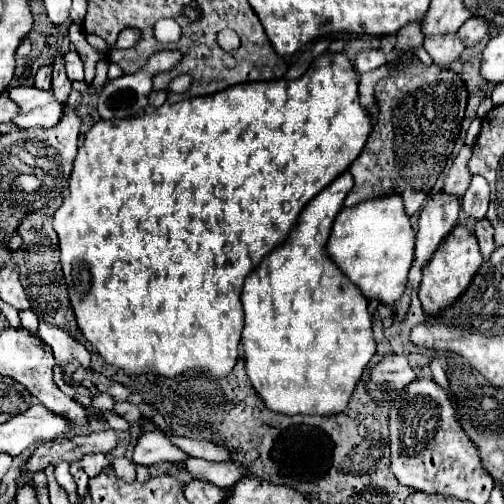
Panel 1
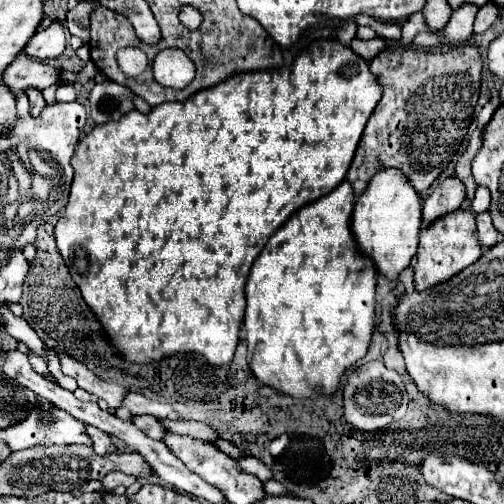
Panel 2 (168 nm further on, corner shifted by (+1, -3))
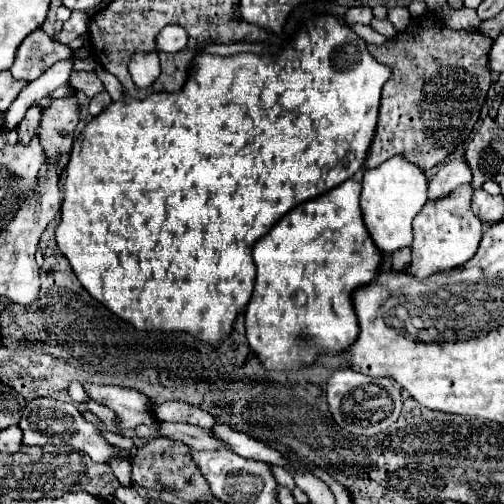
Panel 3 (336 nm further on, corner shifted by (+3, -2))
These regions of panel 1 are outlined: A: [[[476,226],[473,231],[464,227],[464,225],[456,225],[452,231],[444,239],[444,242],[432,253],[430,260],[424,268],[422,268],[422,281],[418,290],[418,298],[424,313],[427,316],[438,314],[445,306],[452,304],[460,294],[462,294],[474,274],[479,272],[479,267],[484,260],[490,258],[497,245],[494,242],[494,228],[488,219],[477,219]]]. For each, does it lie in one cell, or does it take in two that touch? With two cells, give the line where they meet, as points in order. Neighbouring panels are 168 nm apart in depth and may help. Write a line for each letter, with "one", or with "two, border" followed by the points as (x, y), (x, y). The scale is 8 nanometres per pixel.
A: two, border (473, 231), (479, 251), (485, 259)

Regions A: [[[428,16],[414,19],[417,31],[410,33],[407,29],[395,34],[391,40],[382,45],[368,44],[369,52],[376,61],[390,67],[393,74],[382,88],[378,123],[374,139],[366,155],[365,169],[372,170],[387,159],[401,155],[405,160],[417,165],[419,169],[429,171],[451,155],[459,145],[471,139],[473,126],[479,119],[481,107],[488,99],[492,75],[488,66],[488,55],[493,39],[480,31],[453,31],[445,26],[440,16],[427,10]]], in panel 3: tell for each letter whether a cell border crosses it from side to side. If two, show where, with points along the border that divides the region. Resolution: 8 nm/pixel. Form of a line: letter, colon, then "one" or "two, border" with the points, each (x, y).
A: one

